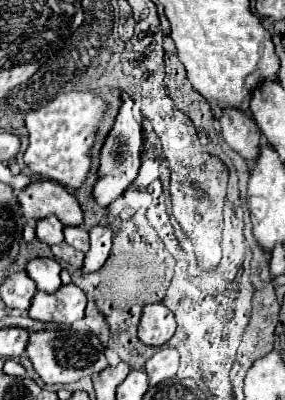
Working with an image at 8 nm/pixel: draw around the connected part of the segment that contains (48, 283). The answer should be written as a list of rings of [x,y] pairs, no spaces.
[[[35,257],[31,261],[27,261],[25,267],[27,275],[37,283],[39,291],[45,293],[53,293],[61,287],[61,279],[59,279],[59,271],[61,265],[55,259],[47,259],[47,257]]]

